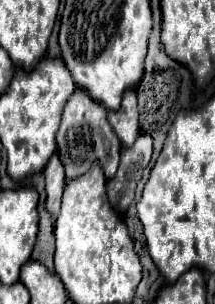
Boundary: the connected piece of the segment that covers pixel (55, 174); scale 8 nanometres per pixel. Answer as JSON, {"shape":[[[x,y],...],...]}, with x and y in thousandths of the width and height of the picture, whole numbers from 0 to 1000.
{"shape":[[[247,510],[228,523],[200,576],[209,576],[209,628],[219,628],[209,681],[237,714],[265,714],[274,681],[284,681],[284,641],[302,622],[302,569],[293,569],[293,549],[284,549],[284,530],[265,523],[265,510]]]}

